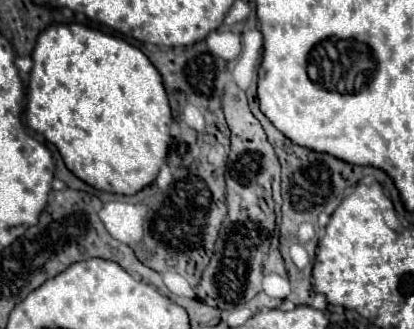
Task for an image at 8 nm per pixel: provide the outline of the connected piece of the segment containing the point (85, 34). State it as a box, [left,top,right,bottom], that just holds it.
[27,23,173,195]

